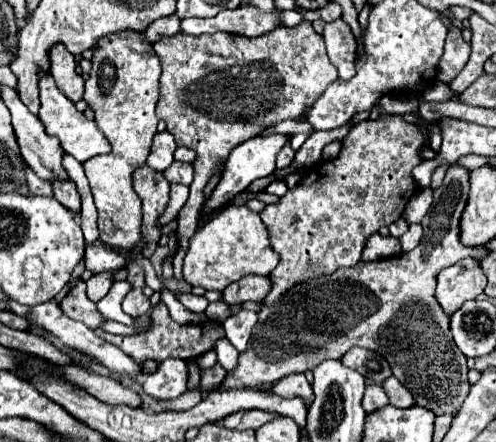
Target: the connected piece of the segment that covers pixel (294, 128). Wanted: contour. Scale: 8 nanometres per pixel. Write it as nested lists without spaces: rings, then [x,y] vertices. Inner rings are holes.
[[[306,119],[304,121],[280,121],[268,127],[268,131],[262,131],[260,135],[272,135],[272,133],[312,133],[312,125]]]

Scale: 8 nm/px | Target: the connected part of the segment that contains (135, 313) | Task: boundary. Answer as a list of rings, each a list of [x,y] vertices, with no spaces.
[[[132,289],[124,301],[122,301],[122,309],[124,313],[128,313],[130,317],[140,317],[150,309],[150,299],[142,293],[142,289]]]

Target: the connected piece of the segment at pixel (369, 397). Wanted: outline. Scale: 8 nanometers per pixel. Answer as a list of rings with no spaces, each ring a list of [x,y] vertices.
[[[368,385],[364,391],[364,399],[362,399],[362,407],[366,413],[374,413],[382,407],[388,405],[388,397],[384,393],[384,389],[380,385]]]

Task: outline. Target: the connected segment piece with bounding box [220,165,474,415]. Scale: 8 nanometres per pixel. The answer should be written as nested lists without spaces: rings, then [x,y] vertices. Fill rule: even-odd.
[[[450,165],[442,187],[434,191],[434,203],[428,209],[426,217],[422,219],[422,241],[416,249],[408,253],[400,253],[392,259],[380,259],[372,263],[356,263],[356,267],[340,267],[328,277],[320,277],[314,281],[296,283],[290,291],[286,291],[276,303],[266,305],[260,303],[258,323],[252,329],[250,349],[240,355],[236,371],[228,373],[220,389],[234,389],[234,387],[256,387],[258,383],[270,383],[282,379],[284,375],[304,373],[314,369],[326,359],[340,359],[350,347],[364,347],[370,351],[378,351],[382,355],[392,375],[414,395],[416,405],[422,405],[436,415],[456,415],[468,395],[468,367],[466,357],[456,347],[452,333],[450,333],[450,315],[446,315],[440,303],[434,297],[436,289],[436,275],[444,269],[454,265],[464,257],[472,257],[474,249],[468,249],[460,243],[460,215],[466,207],[468,189],[470,189],[470,173],[460,165]]]

